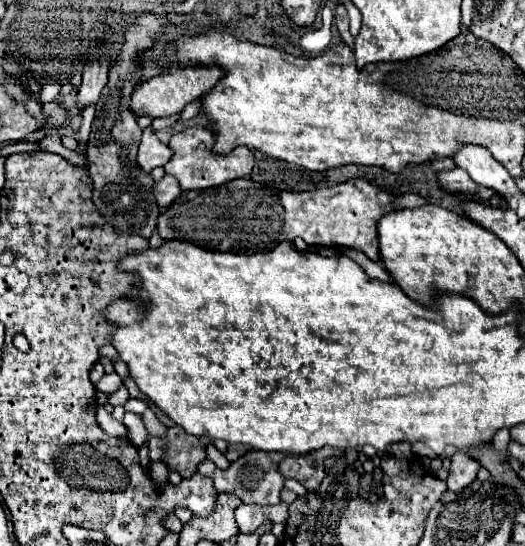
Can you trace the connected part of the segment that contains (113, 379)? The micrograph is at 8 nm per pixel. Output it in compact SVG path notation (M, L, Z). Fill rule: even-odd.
M109 373L109 375L103 375L97 389L103 391L103 393L115 393L119 387L121 387L121 377L117 373Z

